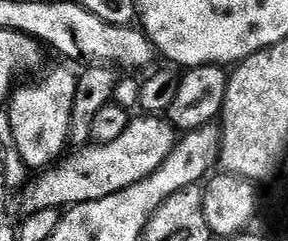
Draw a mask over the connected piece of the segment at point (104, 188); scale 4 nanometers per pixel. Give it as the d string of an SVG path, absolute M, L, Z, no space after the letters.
M148 115L142 120L143 123L131 122L118 141L108 146L111 157L106 161L106 173L86 174L84 187L79 187L79 169L74 167L72 160L66 158L33 176L17 196L21 216L35 216L37 213L54 211L56 207L66 209L82 202L106 198L152 175L172 154L178 140L178 133L175 126L165 118Z

